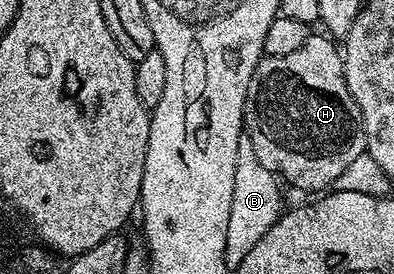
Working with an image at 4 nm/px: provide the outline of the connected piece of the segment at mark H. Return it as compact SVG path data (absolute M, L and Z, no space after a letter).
M312 33L300 49L284 53L284 57L263 57L252 73L242 110L244 135L260 165L278 176L279 180L286 182L287 179L296 190L318 191L314 193L333 188L336 177L344 173L344 168L356 161L356 157L367 154L362 111L356 105L344 77L343 52L329 34L321 34Z

